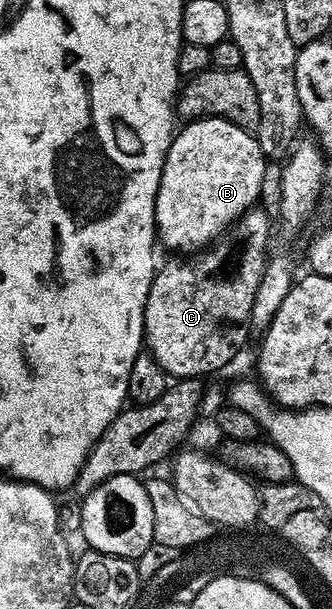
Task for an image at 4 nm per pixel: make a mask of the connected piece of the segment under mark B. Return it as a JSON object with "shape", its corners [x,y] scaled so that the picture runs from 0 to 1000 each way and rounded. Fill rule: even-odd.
{"shape":[[[630,190],[617,197],[554,202],[515,227],[497,273],[485,279],[485,305],[467,333],[476,399],[518,407],[527,417],[584,417],[645,401],[708,363],[783,333],[780,320],[792,315],[804,274],[810,264],[792,255],[780,232],[735,210],[702,207],[702,200]]]}

